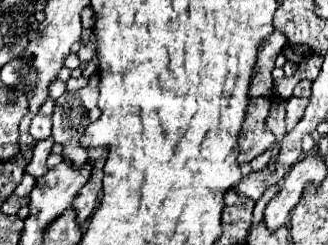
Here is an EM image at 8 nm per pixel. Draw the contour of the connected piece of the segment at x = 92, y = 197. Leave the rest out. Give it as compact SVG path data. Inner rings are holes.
M94 167L90 181L80 189L80 193L74 199L74 209L78 213L78 221L80 223L86 221L92 215L92 211L96 207L96 199L98 199L100 189L102 189L102 169Z

